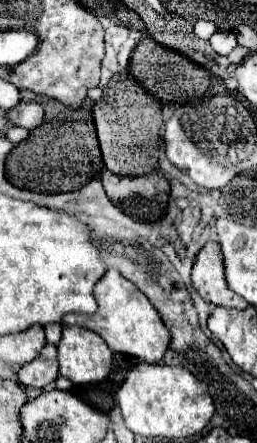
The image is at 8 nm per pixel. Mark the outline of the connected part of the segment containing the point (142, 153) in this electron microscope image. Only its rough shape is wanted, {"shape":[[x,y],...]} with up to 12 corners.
{"shape":[[115,75],[93,105],[103,163],[157,169],[161,103]]}

